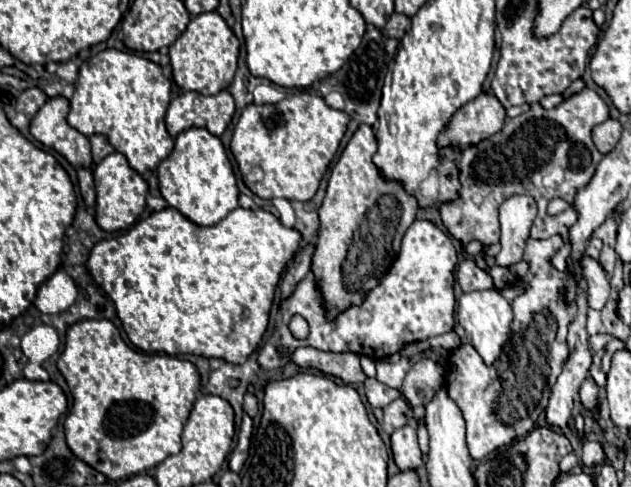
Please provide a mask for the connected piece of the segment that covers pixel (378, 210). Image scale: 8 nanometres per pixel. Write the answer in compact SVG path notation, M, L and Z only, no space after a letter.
M361 125L335 163L327 195L319 207L321 227L311 273L315 275L327 319L335 319L335 315L343 313L347 307L359 305L359 301L367 297L367 291L379 285L379 279L395 261L401 239L419 209L417 201L407 195L399 183L385 181L379 175L379 169L371 161L375 149L377 141L373 129Z

